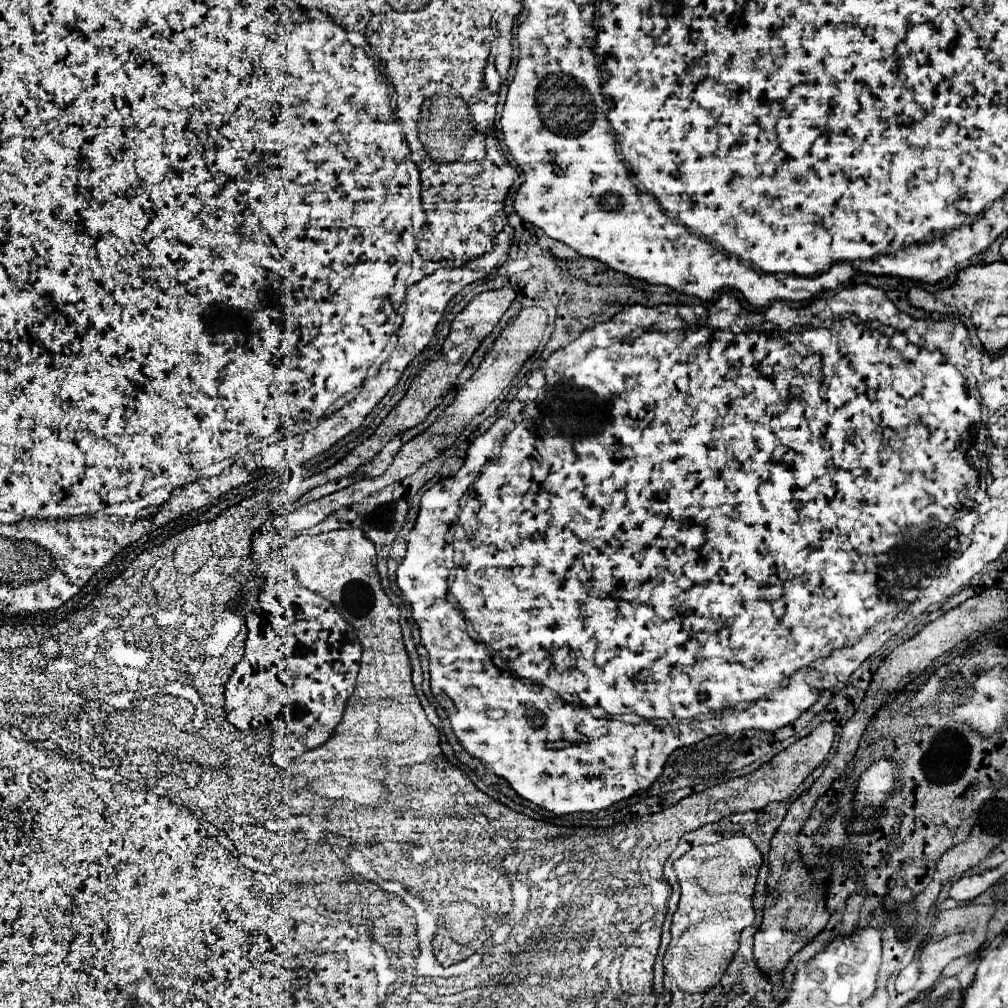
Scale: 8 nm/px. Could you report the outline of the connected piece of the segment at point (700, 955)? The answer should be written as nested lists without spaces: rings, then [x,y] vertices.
[[[747,837],[693,847],[673,863],[681,899],[673,913],[671,943],[665,951],[667,985],[683,985],[683,959],[733,959],[739,933],[755,919],[751,895],[761,863],[761,853]]]

